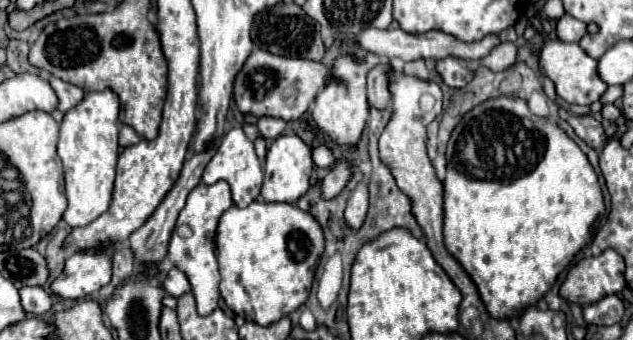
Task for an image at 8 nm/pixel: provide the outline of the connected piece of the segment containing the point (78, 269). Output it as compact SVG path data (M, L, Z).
M103 252L67 256L63 272L51 282L51 292L63 300L85 298L111 280L111 258Z

